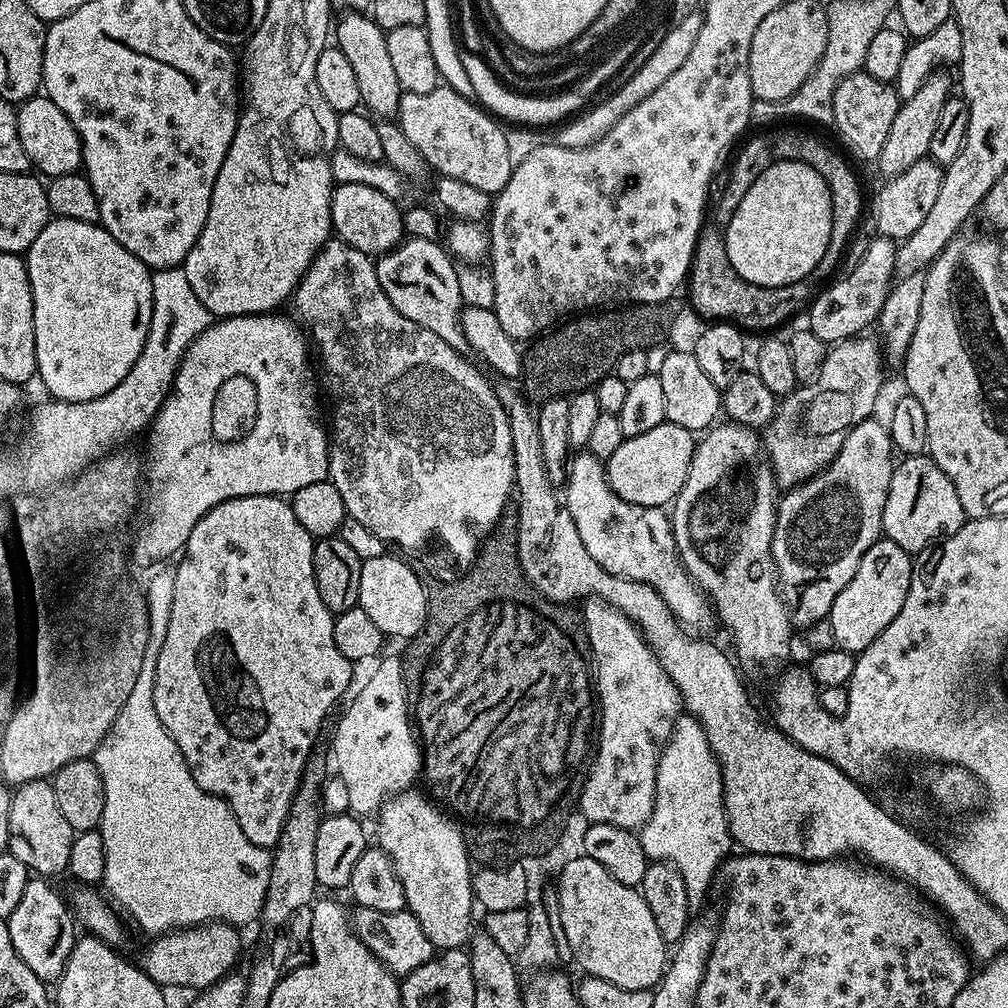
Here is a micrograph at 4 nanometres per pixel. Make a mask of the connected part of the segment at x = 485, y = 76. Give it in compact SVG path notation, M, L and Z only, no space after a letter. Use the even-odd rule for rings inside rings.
M461 51L462 67L470 81L470 86L476 95L475 103L479 104L485 112L491 114L497 121L505 122L512 126L527 126L530 129L540 130L543 124L556 124L575 117L589 103L588 99L603 86L604 80L612 76L613 65L600 62L589 76L581 75L574 86L567 87L561 91L555 91L549 95L528 95L520 93L507 83L500 81L500 76L487 64L481 53ZM584 104L584 105L583 105ZM560 120L560 121L559 121Z

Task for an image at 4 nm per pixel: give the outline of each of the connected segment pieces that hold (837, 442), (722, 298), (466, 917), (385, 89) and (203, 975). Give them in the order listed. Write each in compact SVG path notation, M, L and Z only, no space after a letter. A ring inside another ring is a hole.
M861 334L850 340L842 340L825 351L822 370L814 379L801 383L796 391L779 401L774 418L762 429L762 447L764 455L770 461L772 473L781 489L795 488L803 484L811 476L817 476L832 459L842 450L842 442L846 442L848 431L855 424L860 424L873 415L876 399L880 396L880 387L884 384L884 368L886 361L882 355L879 339L871 335Z
M716 226L708 227L701 227L700 236L696 239L696 249L692 255L692 266L688 270L686 281L686 292L688 288L688 296L692 299L692 308L698 315L705 316L705 321L735 324L741 330L753 328L754 331L760 332L763 328L776 328L779 324L788 324L796 316L792 308L795 308L797 313L800 314L809 307L810 302L804 296L796 296L796 288L793 284L787 284L785 288L767 288L766 286L746 282L736 273L730 258L726 254L723 231ZM784 304L792 304L792 308L788 308L788 312L784 312Z
M407 790L385 801L378 813L378 847L390 858L402 888L406 890L407 911L418 918L433 949L464 948L474 932L474 868L470 863L468 848L464 845L457 821L441 811L423 791L414 791Z
M345 11L341 16L344 17L341 20L339 17L334 24L334 44L335 47L342 50L342 54L346 54L346 58L354 70L358 81L361 105L373 117L395 117L400 110L402 89L398 82L398 74L392 69L390 53L386 50L385 29L377 26L371 15L364 12Z
M209 922L198 924L194 928L182 928L175 932L165 932L164 935L149 939L148 949L144 952L142 967L144 973L151 980L163 986L165 989L171 988L196 988L192 990L203 990L209 988L216 980L227 976L229 972L237 967L236 955L240 952L240 936L235 927L223 922Z

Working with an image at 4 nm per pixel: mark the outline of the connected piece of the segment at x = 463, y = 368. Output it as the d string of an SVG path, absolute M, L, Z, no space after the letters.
M332 238L321 248L320 253L312 259L312 264L301 278L299 286L292 293L291 304L296 311L295 319L306 329L315 351L316 348L320 351L320 364L324 367L325 378L328 379L328 392L332 395L328 479L338 490L338 494L342 494L345 513L373 531L378 538L384 540L385 545L397 544L400 548L420 550L416 548L422 547L431 536L437 536L448 547L448 552L454 559L461 560L464 566L471 565L485 535L484 528L492 530L500 523L506 512L504 507L508 504L508 492L510 496L516 482L516 463L510 442L510 422L496 396L493 381L488 381L467 360L469 357L465 353L456 352L446 342L442 342L438 334L430 334L430 330L398 314L398 310L394 310L394 302L386 298L386 290L382 290L382 282L378 282L373 257L350 246L345 240Z

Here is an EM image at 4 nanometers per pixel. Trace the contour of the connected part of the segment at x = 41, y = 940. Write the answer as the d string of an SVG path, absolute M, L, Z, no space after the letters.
M44 878L29 879L26 890L22 890L22 898L18 898L18 906L14 906L14 910L6 919L10 942L14 942L18 958L22 958L22 962L26 962L26 966L30 966L30 970L34 970L40 980L55 982L59 980L70 958L70 950L77 942L78 928L70 915L66 900L48 884L51 883Z

